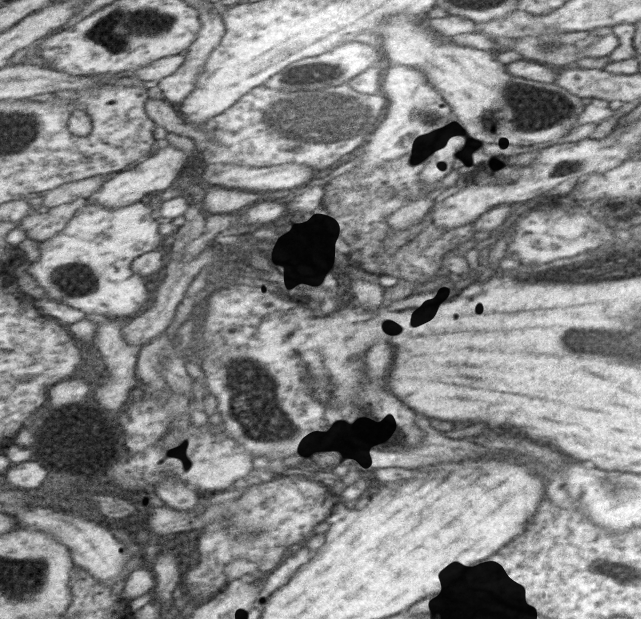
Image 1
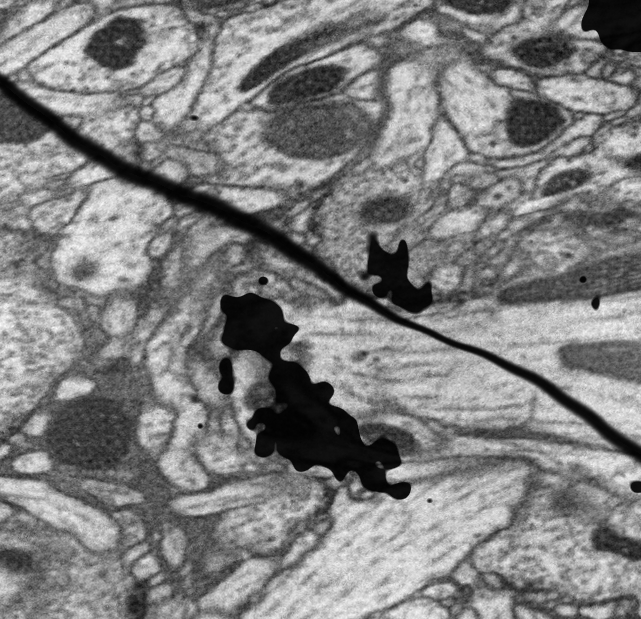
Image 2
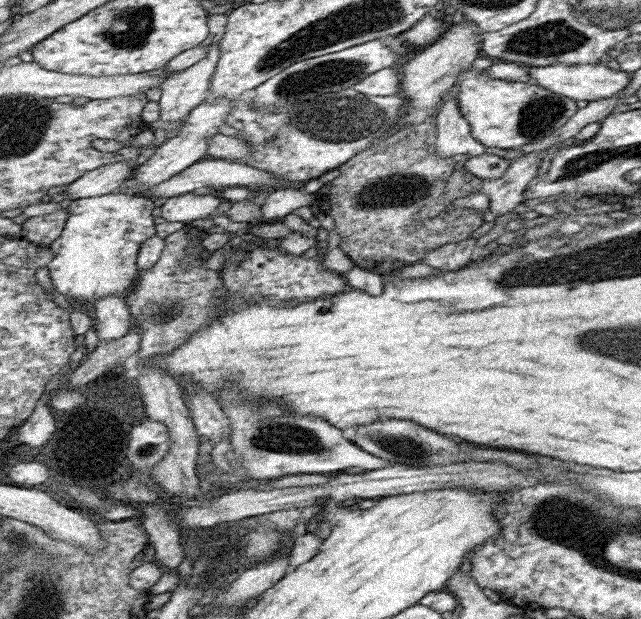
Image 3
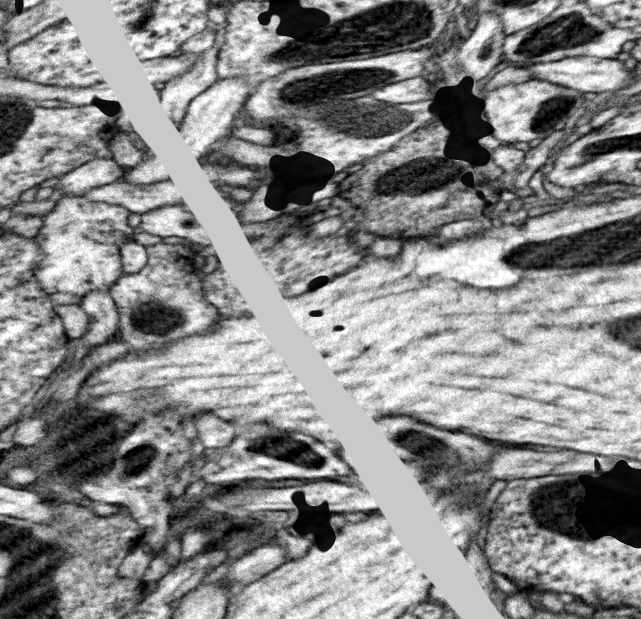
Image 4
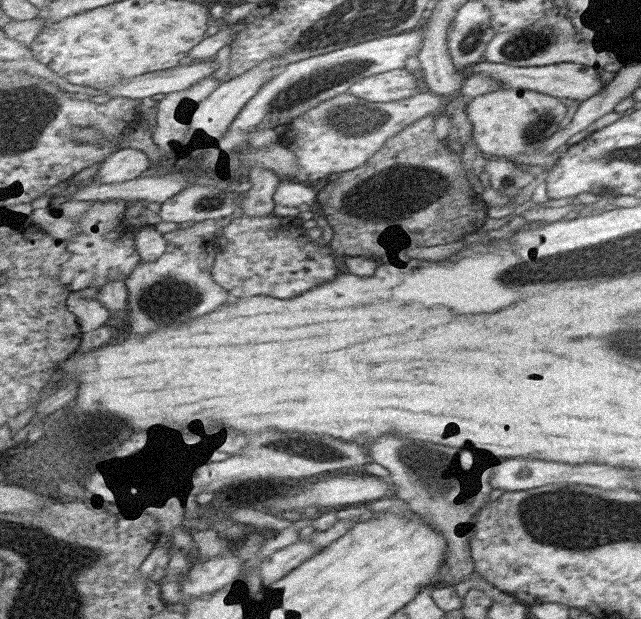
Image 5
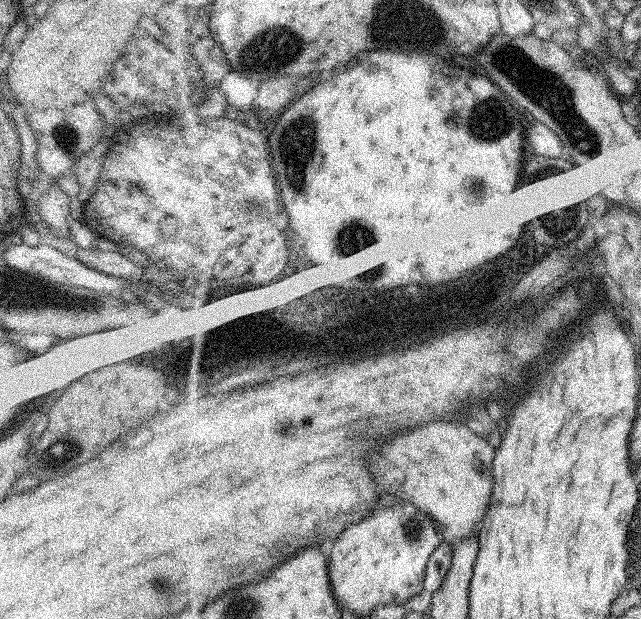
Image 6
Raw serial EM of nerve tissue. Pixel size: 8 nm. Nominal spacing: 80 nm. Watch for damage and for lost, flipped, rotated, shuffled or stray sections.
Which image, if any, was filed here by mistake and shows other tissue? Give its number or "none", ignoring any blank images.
6

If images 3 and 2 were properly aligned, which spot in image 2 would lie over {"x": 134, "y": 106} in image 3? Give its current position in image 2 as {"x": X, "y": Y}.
{"x": 126, "y": 126}

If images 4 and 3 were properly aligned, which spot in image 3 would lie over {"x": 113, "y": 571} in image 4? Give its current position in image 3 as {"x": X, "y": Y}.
{"x": 128, "y": 576}

